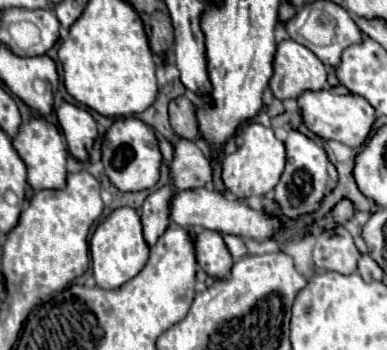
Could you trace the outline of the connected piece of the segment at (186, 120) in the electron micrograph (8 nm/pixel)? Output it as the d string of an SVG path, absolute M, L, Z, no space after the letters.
M181 95L181 97L177 97L169 103L169 121L171 121L173 131L179 137L185 137L185 139L191 139L191 141L199 139L195 103L189 97Z

